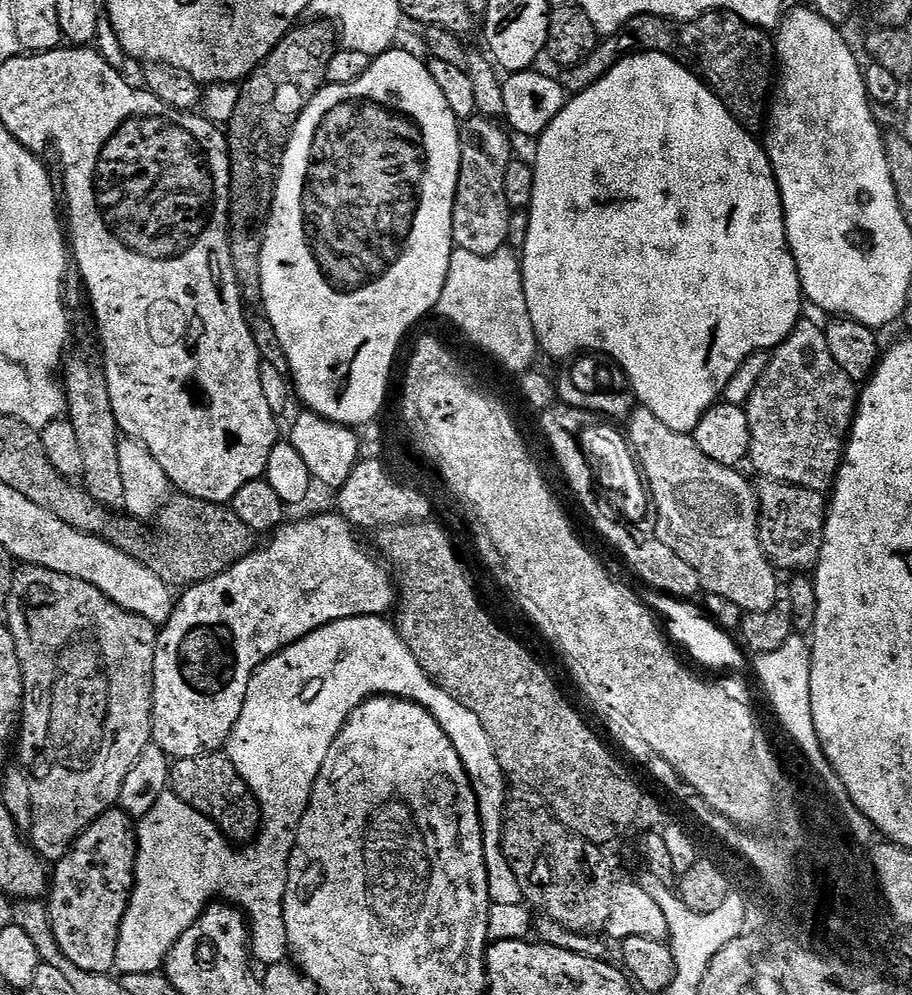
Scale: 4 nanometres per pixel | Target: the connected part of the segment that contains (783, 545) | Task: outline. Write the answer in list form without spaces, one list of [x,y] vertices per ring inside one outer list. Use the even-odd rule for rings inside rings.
[[[765,479],[763,483],[764,485],[759,485],[758,488],[758,499],[760,502],[760,545],[766,558],[772,563],[773,568],[781,573],[804,574],[815,569],[820,563],[820,551],[824,541],[824,517],[829,510],[825,493],[806,490],[793,484],[783,484],[781,480]]]

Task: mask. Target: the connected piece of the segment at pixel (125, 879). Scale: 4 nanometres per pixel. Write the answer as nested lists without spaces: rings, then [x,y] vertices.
[[[115,808],[100,815],[90,827],[76,839],[72,849],[55,863],[48,894],[48,917],[54,930],[59,949],[74,966],[88,973],[107,975],[115,969],[117,946],[121,936],[122,920],[125,917],[135,884],[137,858],[136,824],[133,817]]]

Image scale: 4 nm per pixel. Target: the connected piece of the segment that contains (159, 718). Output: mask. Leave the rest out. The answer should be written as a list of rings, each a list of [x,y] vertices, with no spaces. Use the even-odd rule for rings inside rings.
[[[335,511],[320,516],[312,516],[307,520],[293,520],[285,522],[276,529],[272,540],[268,545],[257,547],[246,558],[242,558],[234,566],[230,566],[222,574],[214,578],[204,580],[201,584],[194,584],[183,589],[179,593],[172,609],[172,616],[159,629],[156,637],[156,653],[154,654],[154,694],[152,695],[152,738],[173,761],[186,758],[198,758],[208,756],[212,752],[220,752],[225,747],[238,722],[238,714],[242,714],[242,706],[246,702],[246,690],[252,681],[252,675],[269,660],[276,656],[283,648],[288,648],[294,642],[306,638],[314,630],[318,630],[327,624],[333,624],[346,618],[358,618],[359,616],[383,616],[397,607],[398,588],[394,583],[391,571],[379,559],[375,560],[362,545],[356,541],[357,533],[351,524],[343,516]]]

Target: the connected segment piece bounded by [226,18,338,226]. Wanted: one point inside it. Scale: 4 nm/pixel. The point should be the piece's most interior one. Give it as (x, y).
(266, 113)

